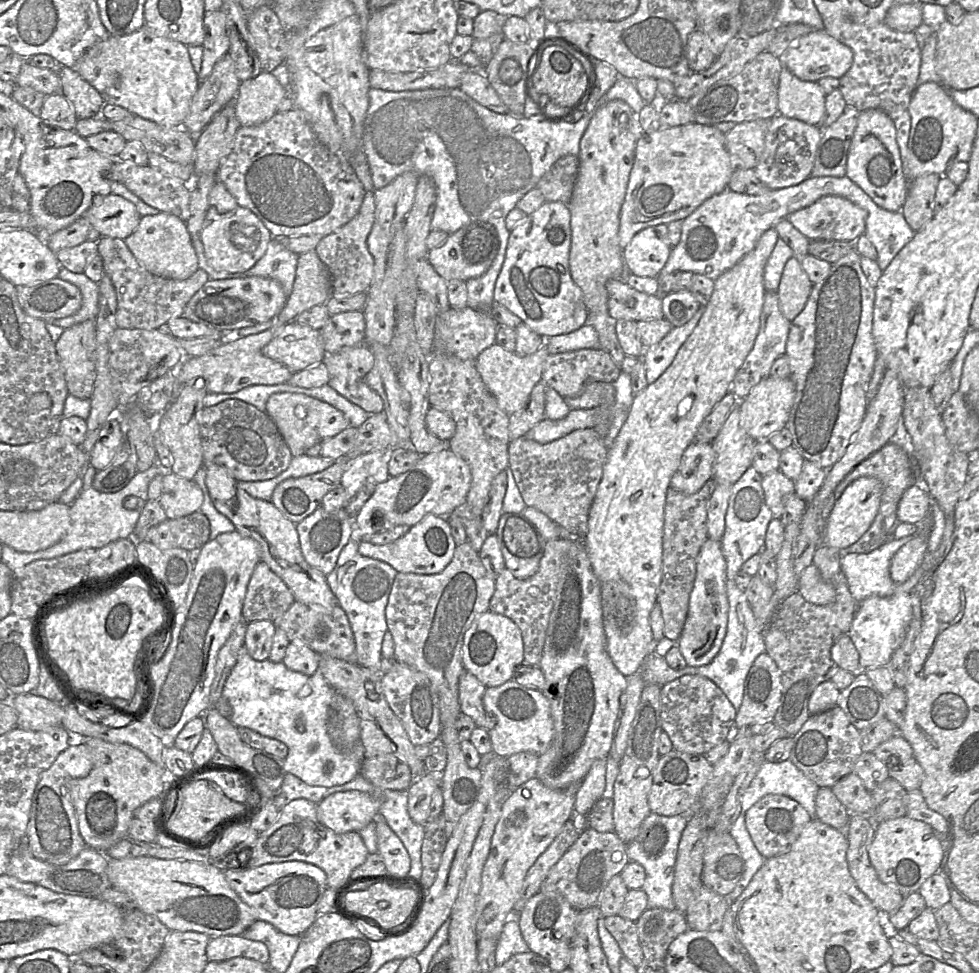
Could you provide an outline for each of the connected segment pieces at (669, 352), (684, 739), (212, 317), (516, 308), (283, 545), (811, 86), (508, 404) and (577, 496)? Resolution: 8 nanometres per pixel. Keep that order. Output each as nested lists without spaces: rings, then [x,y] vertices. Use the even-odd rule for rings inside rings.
[[[704,307],[684,325],[672,327],[670,332],[657,344],[651,345],[642,352],[648,385],[655,382],[671,365],[679,349],[697,326]]]
[[[694,675],[683,676],[662,687],[660,711],[662,730],[670,737],[673,749],[700,755],[726,740],[737,716],[731,702],[714,682]]]
[[[250,276],[236,279],[209,279],[188,301],[182,317],[210,326],[222,333],[234,333],[243,327],[274,320],[284,308],[287,295],[270,278]]]
[[[546,201],[533,213],[526,215],[524,220],[518,223],[511,231],[508,238],[505,258],[497,277],[494,288],[494,301],[502,304],[513,314],[518,316],[531,330],[542,337],[567,334],[582,327],[588,318],[588,311],[584,303],[582,290],[574,283],[569,269],[569,254],[571,247],[571,215],[567,204],[561,202]]]
[[[206,463],[203,467],[206,470],[205,483],[215,508],[233,523],[239,533],[258,542],[261,561],[287,585],[295,601],[320,612],[331,612],[339,605],[326,576],[310,566],[303,557],[296,524],[287,519],[272,501],[254,498],[248,494],[223,466]]]
[[[783,66],[778,86],[778,114],[819,126],[825,116],[826,96],[817,82],[801,80]]]
[[[494,343],[477,356],[475,367],[488,390],[496,398],[500,409],[509,416],[525,405],[533,387],[541,381],[543,364],[548,355],[545,344],[535,353],[521,357],[516,352],[507,351]]]
[[[584,428],[545,444],[524,436],[511,440],[508,462],[526,506],[545,514],[565,530],[569,538],[585,541],[588,513],[602,477],[607,451],[594,428]]]

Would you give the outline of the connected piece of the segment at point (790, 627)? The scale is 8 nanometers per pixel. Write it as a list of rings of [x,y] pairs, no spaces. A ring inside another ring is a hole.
[[[820,545],[813,557],[815,565],[827,583],[834,586],[836,600],[829,605],[819,606],[808,603],[799,592],[782,600],[777,606],[765,632],[766,653],[774,660],[781,671],[781,704],[773,719],[788,737],[794,737],[811,714],[808,703],[815,688],[825,681],[830,681],[839,668],[833,661],[831,650],[837,640],[848,634],[854,615],[858,609],[852,597],[847,579],[840,565],[843,556],[836,548]]]

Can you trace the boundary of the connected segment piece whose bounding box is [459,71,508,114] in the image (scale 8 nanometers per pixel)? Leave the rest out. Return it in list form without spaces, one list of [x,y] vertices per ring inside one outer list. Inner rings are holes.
[[[474,71],[467,72],[459,88],[489,110],[500,114],[508,113],[508,108],[491,86],[484,73],[476,73]]]

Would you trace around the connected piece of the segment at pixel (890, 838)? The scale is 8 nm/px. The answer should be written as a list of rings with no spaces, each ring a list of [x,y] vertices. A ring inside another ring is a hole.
[[[902,816],[875,824],[875,836],[869,847],[870,862],[884,883],[896,887],[904,896],[917,892],[922,884],[941,869],[944,845],[927,823]]]

